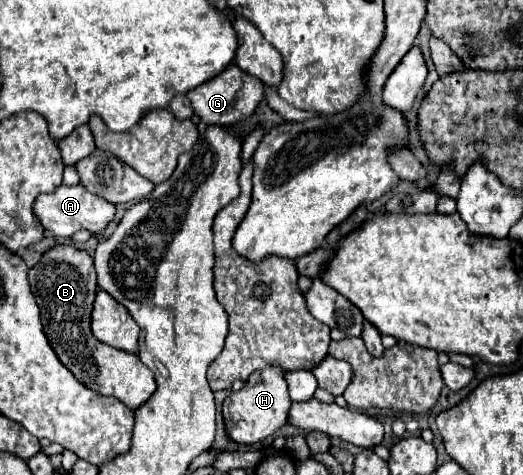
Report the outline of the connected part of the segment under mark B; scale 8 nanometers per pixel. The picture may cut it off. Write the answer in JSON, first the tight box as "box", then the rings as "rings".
{"box":[29,246,157,410],"rings":[[[53,246],[29,270],[29,282],[41,308],[45,334],[59,360],[75,374],[75,378],[99,394],[115,396],[131,410],[145,404],[157,388],[153,372],[137,354],[107,346],[91,334],[91,308],[97,292],[93,258],[85,250],[73,246]]]}

